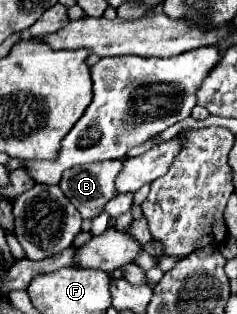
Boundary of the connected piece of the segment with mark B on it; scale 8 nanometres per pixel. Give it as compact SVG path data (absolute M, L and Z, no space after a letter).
M102 160L94 164L74 166L64 172L60 188L78 208L82 218L92 220L114 196L118 196L116 176L122 172L122 168L122 160Z

